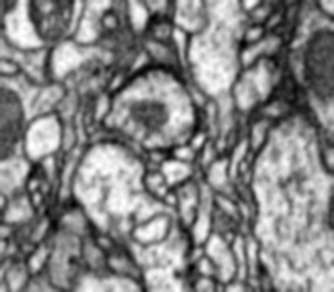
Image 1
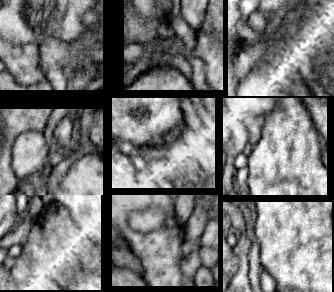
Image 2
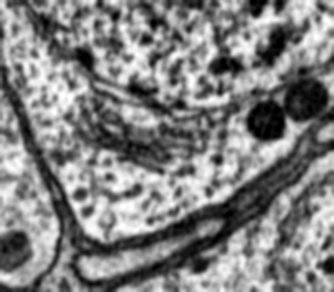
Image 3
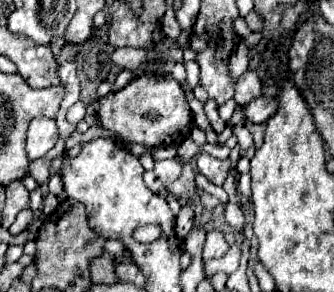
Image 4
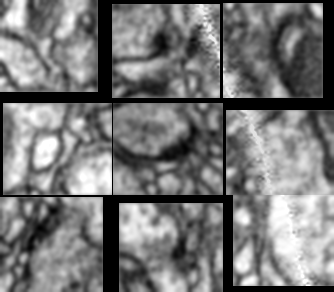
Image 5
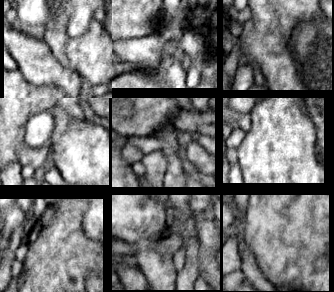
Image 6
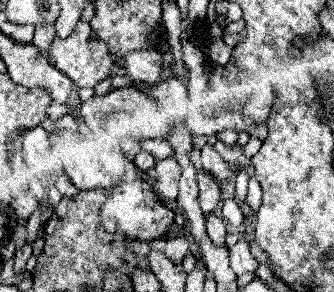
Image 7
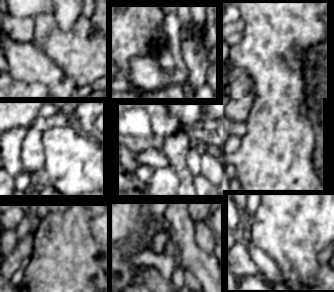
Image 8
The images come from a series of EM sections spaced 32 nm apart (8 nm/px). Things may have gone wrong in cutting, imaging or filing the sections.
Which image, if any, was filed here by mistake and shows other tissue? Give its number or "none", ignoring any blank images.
3

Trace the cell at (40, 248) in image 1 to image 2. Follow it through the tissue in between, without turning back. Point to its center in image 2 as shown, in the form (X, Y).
(21, 271)

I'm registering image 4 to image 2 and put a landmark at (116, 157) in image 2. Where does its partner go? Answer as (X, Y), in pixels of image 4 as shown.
(128, 159)

